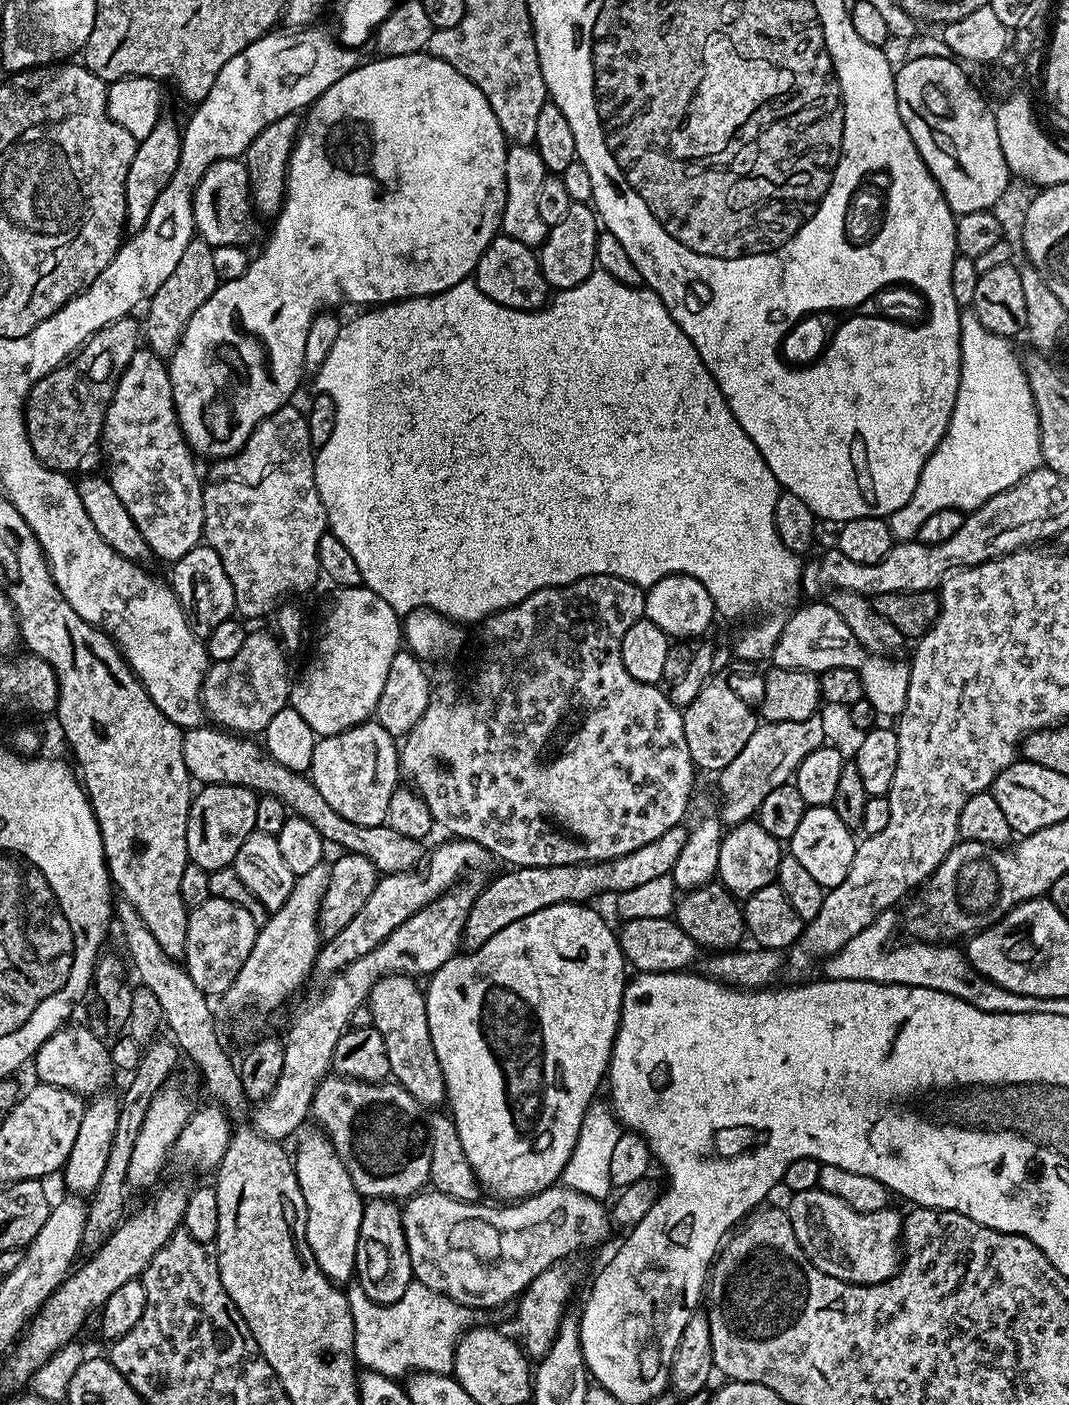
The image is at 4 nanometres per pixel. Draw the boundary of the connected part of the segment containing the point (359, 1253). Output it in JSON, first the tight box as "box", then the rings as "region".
{"box":[354,1198,414,1304],"region":[[[372,1198],[364,1205],[356,1247],[354,1280],[362,1286],[366,1298],[375,1304],[398,1302],[398,1298],[402,1298],[402,1294],[406,1294],[406,1290],[414,1283],[401,1211],[401,1205],[388,1198]]]}

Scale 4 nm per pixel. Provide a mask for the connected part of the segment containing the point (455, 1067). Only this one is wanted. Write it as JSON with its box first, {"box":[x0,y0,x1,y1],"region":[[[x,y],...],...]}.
{"box":[424,902,626,1202],"region":[[[584,902],[578,904],[555,904],[554,906],[546,906],[546,910],[538,910],[534,914],[526,914],[526,918],[518,918],[518,922],[510,922],[510,926],[506,926],[506,930],[498,930],[498,934],[494,934],[494,938],[490,938],[490,942],[486,942],[481,948],[465,951],[463,953],[465,956],[463,954],[453,956],[437,972],[432,973],[426,984],[424,1001],[426,1002],[426,1014],[428,1015],[428,1025],[430,1026],[430,1042],[434,1042],[434,1054],[438,1054],[438,1066],[442,1066],[447,1107],[452,1107],[450,1115],[454,1123],[456,1123],[458,1138],[462,1142],[462,1150],[470,1162],[477,1184],[480,1185],[487,1195],[489,1192],[490,1195],[497,1196],[497,1198],[492,1198],[500,1202],[515,1202],[517,1200],[525,1200],[527,1196],[537,1196],[542,1190],[553,1187],[561,1179],[566,1162],[578,1142],[578,1134],[582,1130],[582,1118],[588,1113],[588,1105],[597,1099],[596,1091],[599,1090],[600,1084],[602,1088],[602,1081],[605,1079],[608,1070],[608,1061],[612,1059],[612,1040],[616,1036],[616,1028],[620,1024],[622,998],[624,997],[626,987],[626,980],[624,981],[626,961],[620,949],[620,941],[614,928],[611,928],[594,909],[588,907],[592,906]]]}

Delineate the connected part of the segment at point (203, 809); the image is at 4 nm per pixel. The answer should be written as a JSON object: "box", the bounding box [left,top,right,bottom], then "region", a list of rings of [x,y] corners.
{"box":[186,784,257,873],"region":[[[229,784],[203,785],[193,795],[190,814],[186,822],[186,850],[188,851],[189,861],[202,866],[202,870],[209,873],[232,865],[242,842],[246,842],[246,838],[250,838],[250,834],[256,831],[254,826],[256,797],[257,793],[251,792],[249,788],[243,788],[242,786],[230,786]]]}

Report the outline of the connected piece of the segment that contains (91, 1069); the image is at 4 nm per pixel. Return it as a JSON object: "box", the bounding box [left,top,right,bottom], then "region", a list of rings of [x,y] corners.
{"box":[34,1023,114,1098],"region":[[[69,1023],[59,1028],[36,1051],[34,1065],[36,1064],[36,1080],[42,1084],[58,1086],[71,1092],[79,1092],[88,1098],[99,1094],[109,1087],[108,1084],[114,1075],[112,1066],[112,1053],[107,1043],[103,1044],[84,1024]]]}

